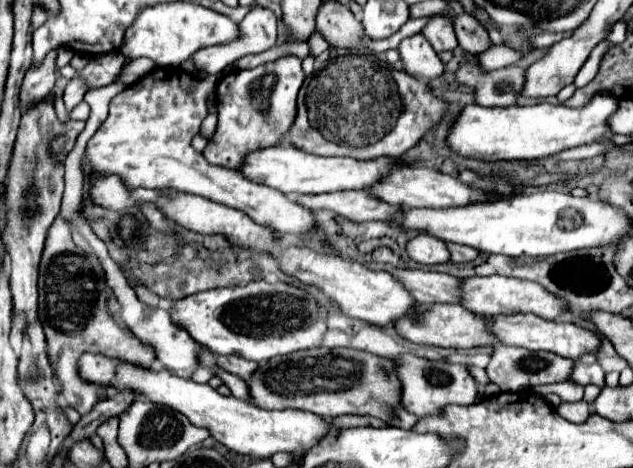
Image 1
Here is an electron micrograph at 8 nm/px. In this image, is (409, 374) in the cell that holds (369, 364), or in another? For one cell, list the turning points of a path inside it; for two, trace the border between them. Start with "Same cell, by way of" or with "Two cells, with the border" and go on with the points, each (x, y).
Two cells, with the border (394, 358), (394, 360), (398, 363), (397, 373), (402, 383), (402, 404), (411, 413), (414, 413), (415, 415), (417, 415), (417, 417), (420, 418)

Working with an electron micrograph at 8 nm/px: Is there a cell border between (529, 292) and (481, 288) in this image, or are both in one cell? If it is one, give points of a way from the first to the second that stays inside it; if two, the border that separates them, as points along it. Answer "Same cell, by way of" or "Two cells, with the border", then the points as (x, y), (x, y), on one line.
Same cell, by way of (505, 288)

